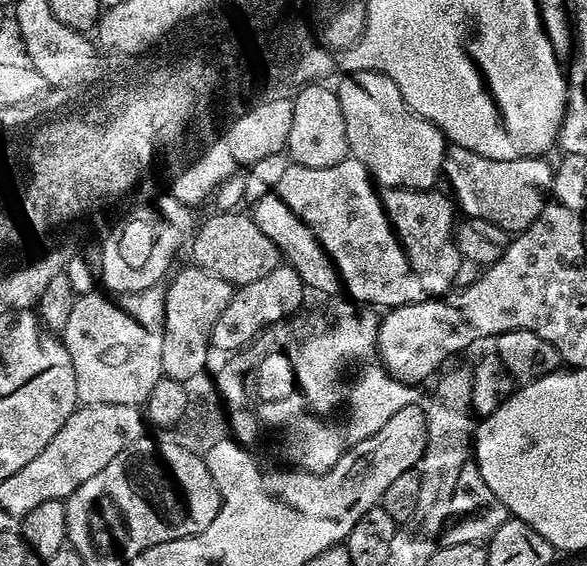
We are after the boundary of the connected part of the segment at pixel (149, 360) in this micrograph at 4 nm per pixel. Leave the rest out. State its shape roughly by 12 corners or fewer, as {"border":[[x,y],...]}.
{"border":[[166,291],[76,295],[80,405],[146,405]]}

